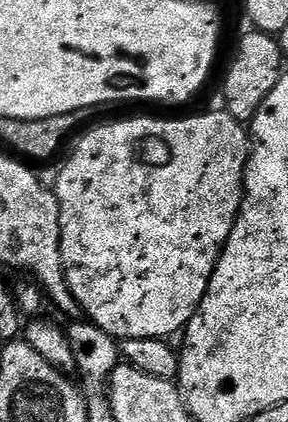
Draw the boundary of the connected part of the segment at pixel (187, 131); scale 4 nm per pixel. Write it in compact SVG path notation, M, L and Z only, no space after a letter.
M198 117L191 121L179 121L179 125L163 125L163 121L131 121L131 125L119 125L113 131L94 133L87 141L81 142L79 149L73 151L71 165L60 172L53 192L59 204L59 250L63 274L69 291L77 299L80 310L90 324L116 339L171 339L175 332L178 334L186 330L197 307L201 307L201 299L205 299L209 279L235 226L243 202L243 176L247 170L248 156L248 130L237 119L227 117Z

